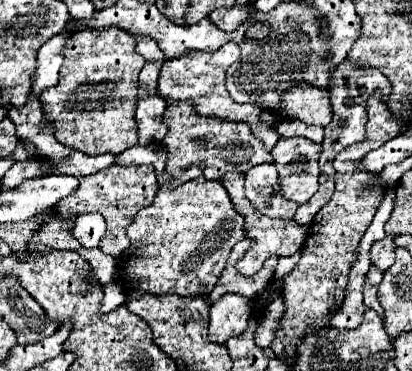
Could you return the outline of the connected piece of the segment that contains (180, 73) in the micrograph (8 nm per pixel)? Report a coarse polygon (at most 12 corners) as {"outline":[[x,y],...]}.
{"outline":[[239,46],[167,60],[157,92],[167,104],[191,98],[203,116],[239,120],[271,150],[275,128],[263,108],[237,104],[225,72]]}

